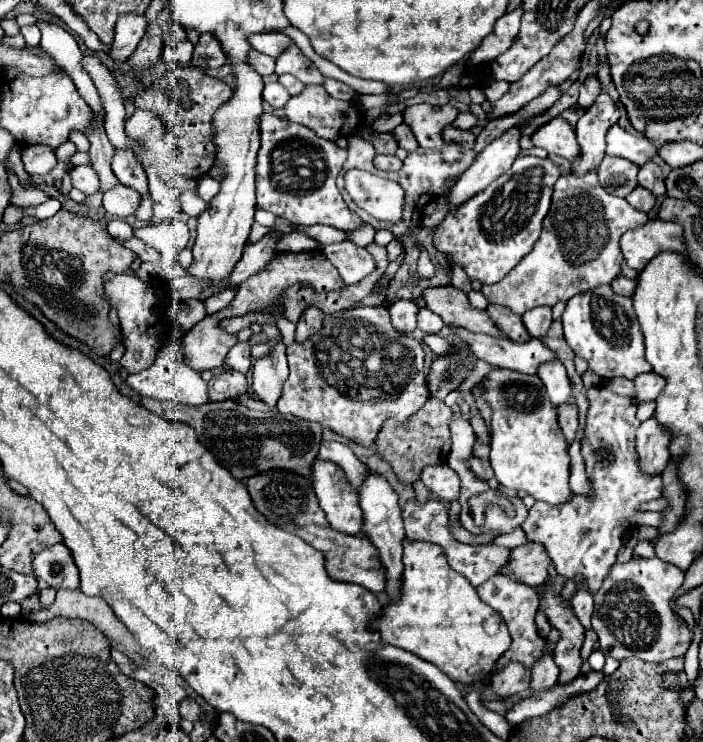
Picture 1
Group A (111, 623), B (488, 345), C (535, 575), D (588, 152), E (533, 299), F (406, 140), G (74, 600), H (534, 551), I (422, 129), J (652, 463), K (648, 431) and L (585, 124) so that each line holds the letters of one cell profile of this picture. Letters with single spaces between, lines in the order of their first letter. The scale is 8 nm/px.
A G
B
C H
D L
E
F
I
J K

